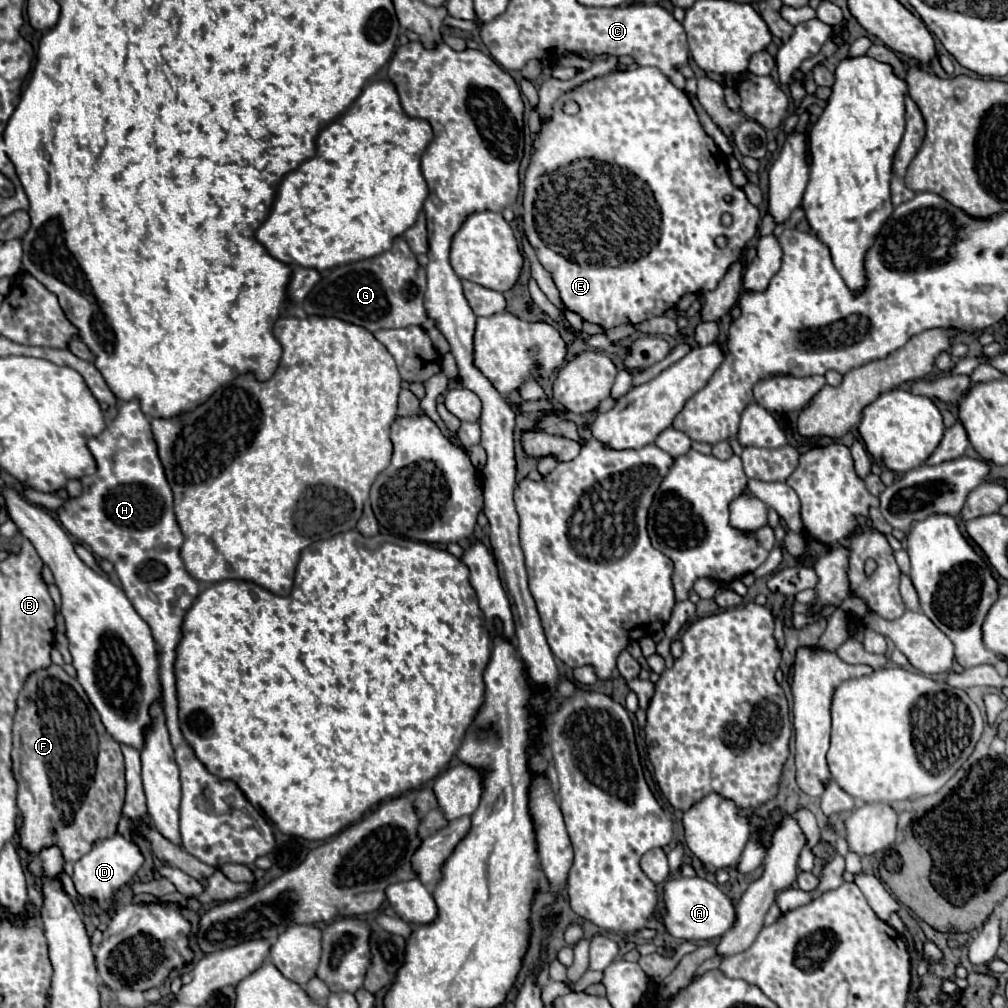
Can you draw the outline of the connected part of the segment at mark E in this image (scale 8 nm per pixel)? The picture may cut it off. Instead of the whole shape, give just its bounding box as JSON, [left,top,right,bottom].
[522,67,760,329]

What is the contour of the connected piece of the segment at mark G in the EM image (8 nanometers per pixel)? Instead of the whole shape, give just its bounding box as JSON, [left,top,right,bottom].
[302,237,428,333]

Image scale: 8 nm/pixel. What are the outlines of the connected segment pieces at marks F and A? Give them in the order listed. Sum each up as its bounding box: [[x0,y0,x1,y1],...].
[[12,665,126,859],[660,875,734,941]]

